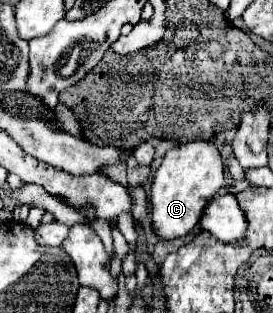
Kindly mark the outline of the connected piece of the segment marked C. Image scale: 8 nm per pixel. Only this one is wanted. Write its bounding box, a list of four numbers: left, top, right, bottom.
[150,141,224,241]

